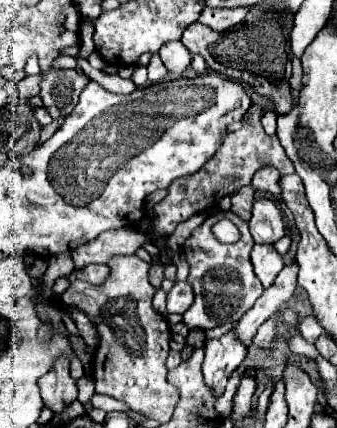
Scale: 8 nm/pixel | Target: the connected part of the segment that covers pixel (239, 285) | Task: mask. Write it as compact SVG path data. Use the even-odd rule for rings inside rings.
M217 212L213 216L209 216L199 228L193 230L193 234L185 240L183 244L183 254L189 262L189 278L187 282L193 286L195 290L195 302L191 304L191 308L183 314L183 322L189 328L215 328L233 320L239 320L253 304L255 300L261 296L263 286L257 280L253 266L251 266L251 250L253 250L253 238L249 234L249 224L245 220L241 220L235 212ZM229 218L231 222L237 224L237 228L241 230L241 240L237 244L225 246L221 242L215 240L215 236L211 234L211 228L215 222Z

